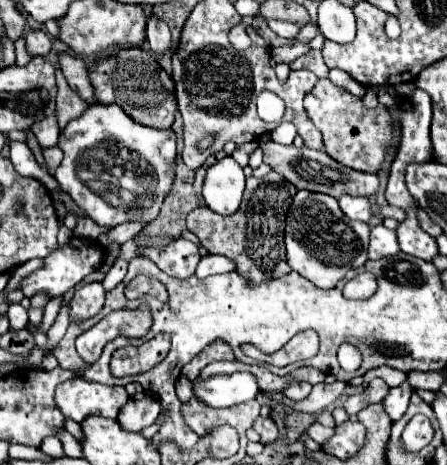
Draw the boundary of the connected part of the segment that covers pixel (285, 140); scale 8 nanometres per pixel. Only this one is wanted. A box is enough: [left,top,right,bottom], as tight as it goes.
[271,123,297,145]

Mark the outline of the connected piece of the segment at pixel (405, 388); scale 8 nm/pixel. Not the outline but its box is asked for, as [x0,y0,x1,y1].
[383,381,413,421]

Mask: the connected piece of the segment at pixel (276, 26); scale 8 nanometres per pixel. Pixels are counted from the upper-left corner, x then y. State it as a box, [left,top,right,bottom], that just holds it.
[269,19,301,37]

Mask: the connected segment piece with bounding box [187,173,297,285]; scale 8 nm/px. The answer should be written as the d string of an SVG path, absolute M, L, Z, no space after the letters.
M269 173L261 179L247 177L241 207L233 215L221 217L211 209L199 207L187 215L187 229L199 237L201 245L209 253L233 259L237 273L259 285L265 279L277 279L291 271L285 261L285 217L295 193L295 185L289 185L277 173Z

